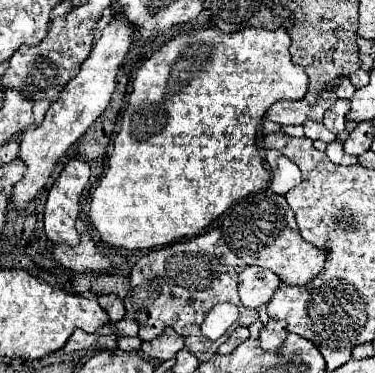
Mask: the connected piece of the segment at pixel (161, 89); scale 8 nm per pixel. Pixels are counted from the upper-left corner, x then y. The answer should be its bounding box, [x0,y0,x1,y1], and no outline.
[89,28,307,250]

